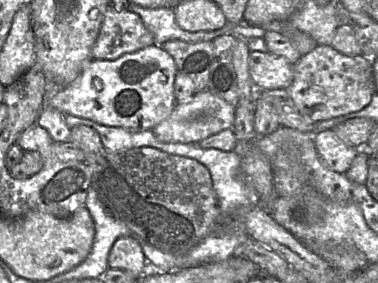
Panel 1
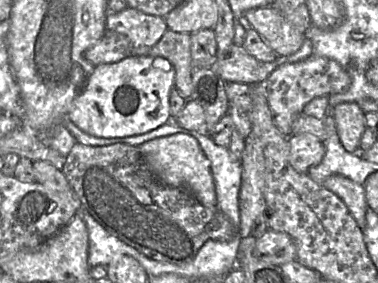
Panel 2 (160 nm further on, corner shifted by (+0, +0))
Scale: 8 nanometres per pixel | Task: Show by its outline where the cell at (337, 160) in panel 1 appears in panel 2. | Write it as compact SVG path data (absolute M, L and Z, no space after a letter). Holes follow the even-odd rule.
M296 134L288 137L289 161L298 173L307 174L323 159L323 142L311 134Z

